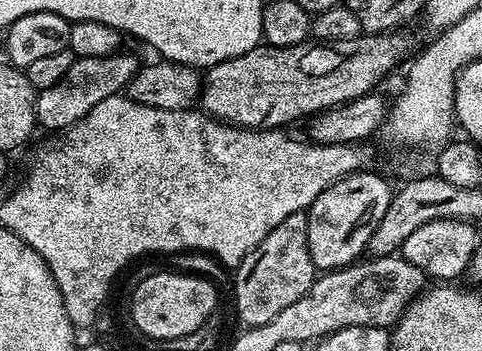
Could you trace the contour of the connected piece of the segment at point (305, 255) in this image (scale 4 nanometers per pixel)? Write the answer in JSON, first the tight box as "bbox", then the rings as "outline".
{"bbox":[233,213,317,327],"outline":[[[306,213],[285,216],[285,220],[281,220],[281,224],[277,224],[277,228],[273,228],[273,232],[269,232],[269,236],[265,236],[265,240],[261,240],[261,244],[257,244],[257,248],[253,248],[253,252],[249,252],[245,260],[241,260],[241,264],[234,267],[233,274],[235,274],[235,310],[239,313],[240,320],[244,322],[242,324],[244,327],[269,324],[269,320],[273,320],[273,316],[278,316],[285,308],[289,308],[289,304],[297,304],[297,300],[301,300],[301,296],[309,292],[317,277],[313,256],[309,256]]]}

